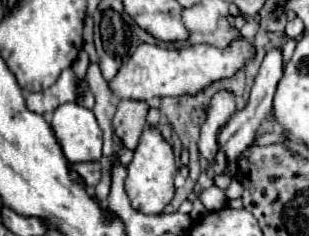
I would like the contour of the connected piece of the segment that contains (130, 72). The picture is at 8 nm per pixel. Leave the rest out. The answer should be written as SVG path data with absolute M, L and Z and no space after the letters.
M239 38L225 50L217 50L215 46L189 46L183 50L169 50L151 44L139 44L131 58L119 68L115 78L109 82L111 92L117 98L129 100L151 100L165 96L181 96L193 94L193 90L201 90L201 86L209 86L209 82L227 78L235 74L247 60L253 56L253 44L245 38Z

